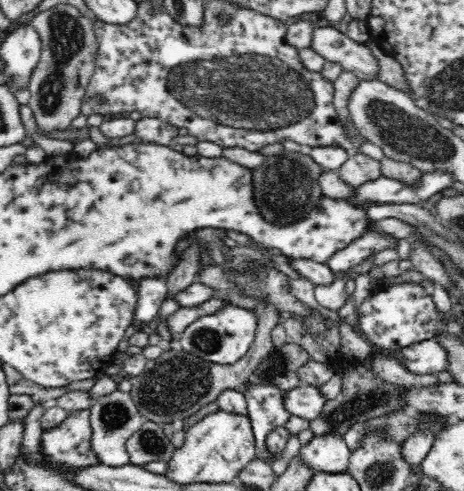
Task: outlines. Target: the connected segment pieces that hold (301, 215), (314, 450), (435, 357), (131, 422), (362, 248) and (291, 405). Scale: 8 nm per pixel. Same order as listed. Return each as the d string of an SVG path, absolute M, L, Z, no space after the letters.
M284 149L280 154L264 156L264 162L252 170L252 199L256 204L257 212L262 214L262 218L266 218L268 224L277 224L278 226L290 226L290 224L305 221L318 208L320 200L325 198L321 190L321 177L325 172L326 169L311 158L307 149L300 152Z
M316 436L301 446L297 460L313 474L344 474L347 472L351 450L345 440L337 436Z
M432 338L423 340L401 349L384 349L376 343L367 342L375 356L387 356L399 360L399 366L410 374L432 374L445 370L446 351Z
M117 390L110 396L96 396L96 402L90 406L91 449L99 464L106 466L124 466L131 464L130 455L126 450L128 438L140 430L144 418L134 406L130 394Z
M368 226L362 236L355 238L345 250L333 255L328 266L337 273L350 272L374 258L385 250L397 251L399 239L378 228L372 229Z
M302 383L284 394L282 406L289 416L298 416L298 418L311 421L319 417L325 402L316 388Z

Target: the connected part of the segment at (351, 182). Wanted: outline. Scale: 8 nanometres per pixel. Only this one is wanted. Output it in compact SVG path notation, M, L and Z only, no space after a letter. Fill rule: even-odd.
M358 152L351 153L349 160L335 172L346 186L356 189L366 182L381 178L383 176L381 171L381 163L375 162Z

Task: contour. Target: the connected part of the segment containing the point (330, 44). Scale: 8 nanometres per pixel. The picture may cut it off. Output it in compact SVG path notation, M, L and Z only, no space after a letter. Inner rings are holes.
M330 26L312 29L312 50L328 62L351 70L359 79L378 79L374 57L365 44L356 44L346 34Z

